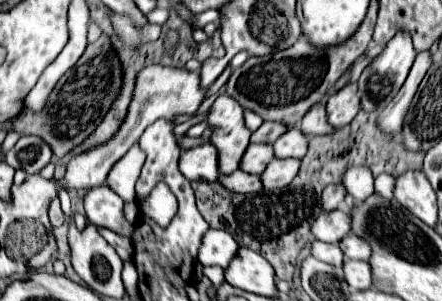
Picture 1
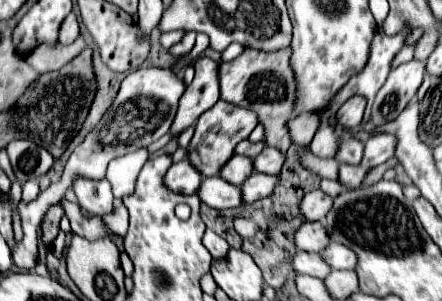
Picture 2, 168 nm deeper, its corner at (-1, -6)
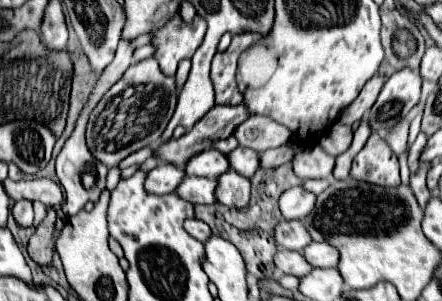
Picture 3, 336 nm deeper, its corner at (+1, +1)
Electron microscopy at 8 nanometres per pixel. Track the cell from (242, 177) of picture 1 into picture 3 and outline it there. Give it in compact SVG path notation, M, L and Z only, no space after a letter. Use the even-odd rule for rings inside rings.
M186 176L176 194L180 194L184 200L192 204L216 204L216 186L218 180Z

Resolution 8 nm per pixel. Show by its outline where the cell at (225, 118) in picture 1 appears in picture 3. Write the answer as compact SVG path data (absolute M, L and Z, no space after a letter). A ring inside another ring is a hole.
M216 104L182 138L160 144L156 148L156 156L178 168L184 168L192 156L212 148L212 144L216 140L232 136L234 130L242 122L248 120L248 116L250 116L250 112L244 104L240 104L240 106Z

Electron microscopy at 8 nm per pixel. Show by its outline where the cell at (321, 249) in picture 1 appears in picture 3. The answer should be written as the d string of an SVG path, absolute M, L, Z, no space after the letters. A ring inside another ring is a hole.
M278 250L274 262L284 274L294 274L298 278L306 276L312 270L312 264L308 264L304 254L302 252L294 252L294 250Z

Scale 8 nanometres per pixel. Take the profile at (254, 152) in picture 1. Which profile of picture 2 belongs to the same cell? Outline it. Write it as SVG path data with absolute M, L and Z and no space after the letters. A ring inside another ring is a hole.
M234 155L234 157L222 167L220 177L226 179L228 183L232 183L232 185L240 185L252 171L254 171L252 159L242 157L242 155Z

